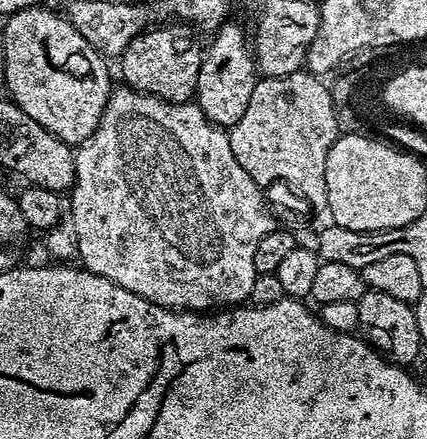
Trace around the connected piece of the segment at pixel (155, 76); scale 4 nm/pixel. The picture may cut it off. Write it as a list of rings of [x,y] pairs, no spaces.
[[[178,21],[155,25],[143,31],[122,50],[121,82],[145,95],[155,95],[169,103],[191,102],[198,94],[198,78],[204,54],[203,48],[198,48],[193,33],[189,26]]]

